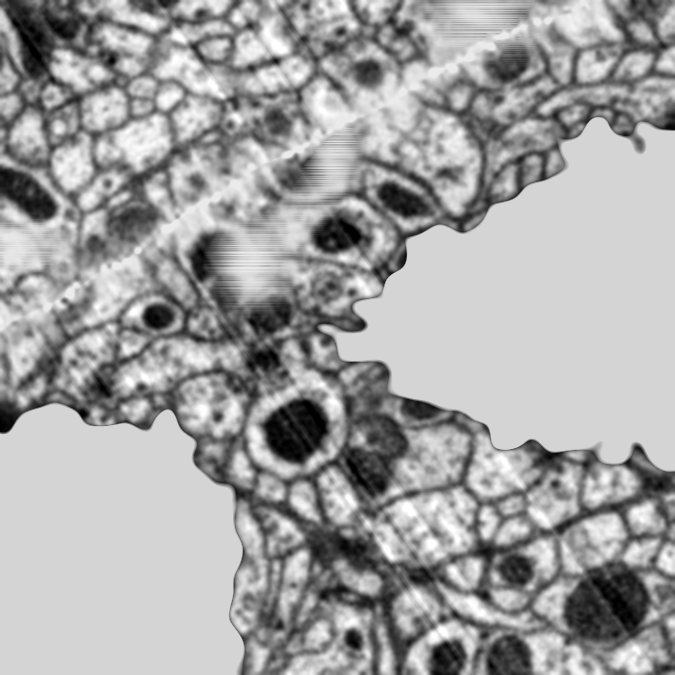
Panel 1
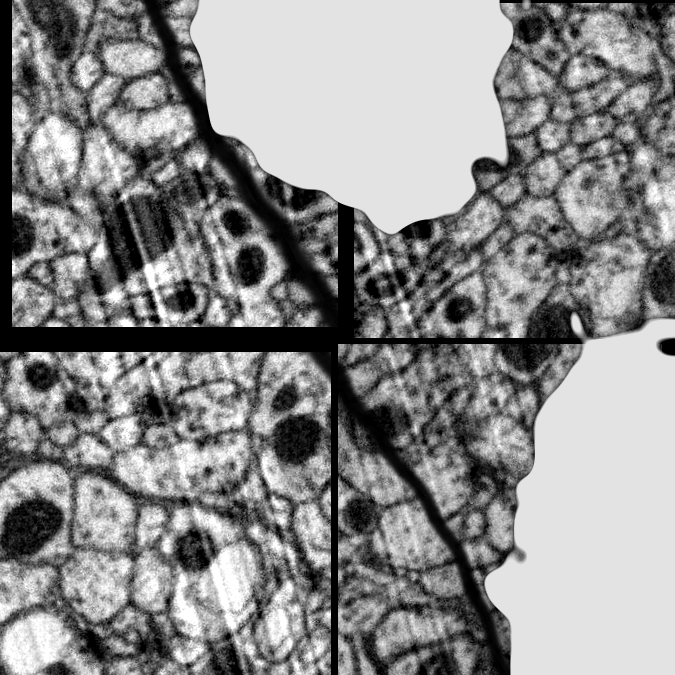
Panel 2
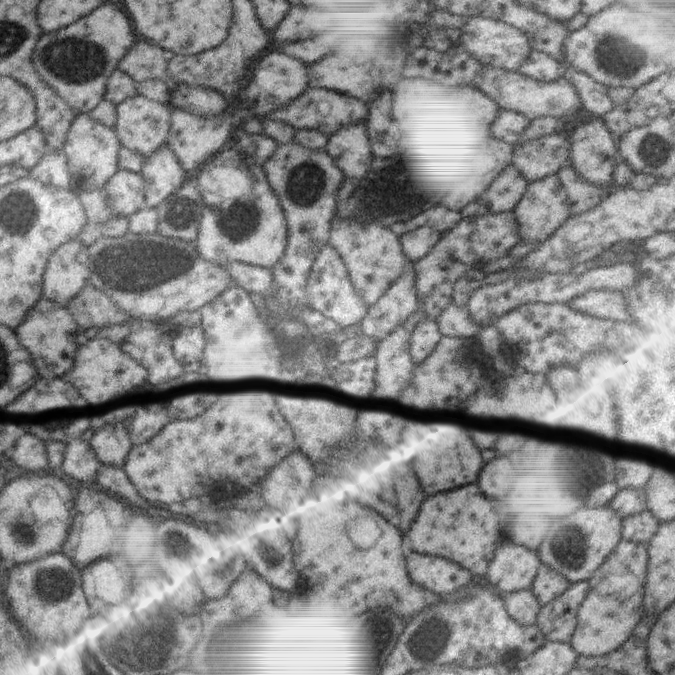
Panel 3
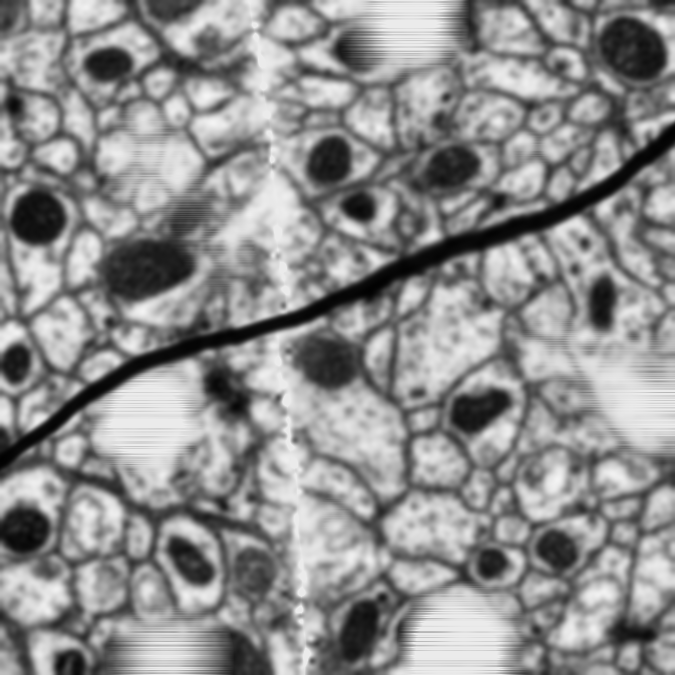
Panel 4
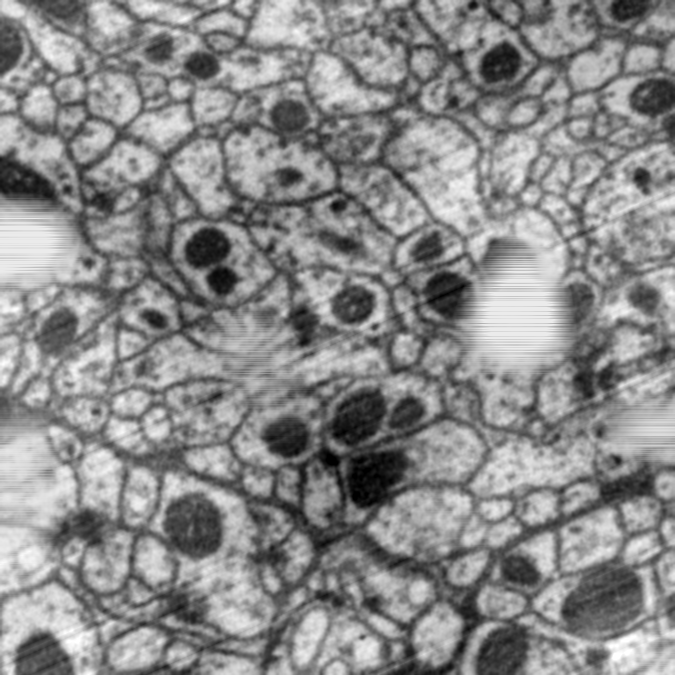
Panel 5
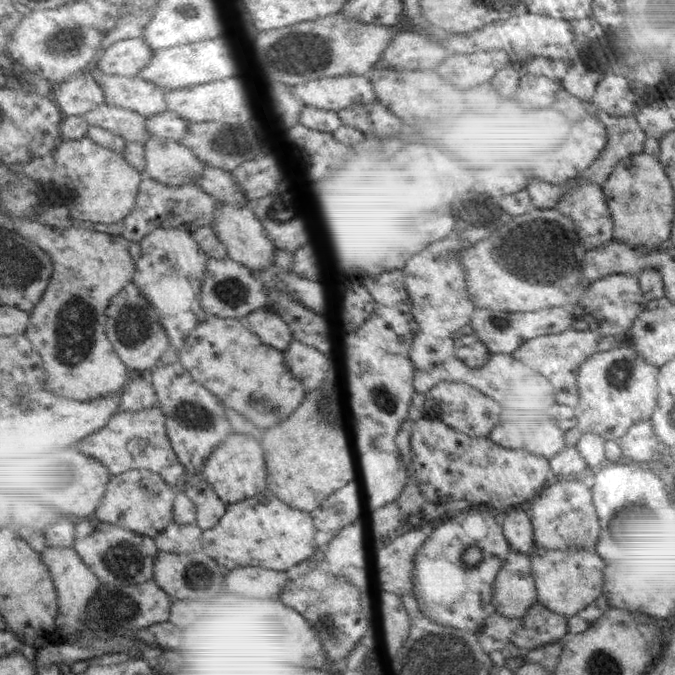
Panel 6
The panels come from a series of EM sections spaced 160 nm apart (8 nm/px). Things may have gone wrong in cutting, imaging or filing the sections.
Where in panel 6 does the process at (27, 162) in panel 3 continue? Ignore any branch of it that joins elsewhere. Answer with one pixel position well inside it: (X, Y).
(588, 138)

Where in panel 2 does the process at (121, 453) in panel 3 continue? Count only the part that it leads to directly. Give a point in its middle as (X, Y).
(122, 434)

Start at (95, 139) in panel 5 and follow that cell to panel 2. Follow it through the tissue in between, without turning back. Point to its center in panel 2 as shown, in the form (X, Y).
(104, 170)

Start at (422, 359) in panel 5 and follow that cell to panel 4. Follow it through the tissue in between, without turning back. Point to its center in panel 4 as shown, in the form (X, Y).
(414, 289)

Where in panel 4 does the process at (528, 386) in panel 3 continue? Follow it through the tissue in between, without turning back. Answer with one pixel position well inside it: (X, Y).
(535, 359)

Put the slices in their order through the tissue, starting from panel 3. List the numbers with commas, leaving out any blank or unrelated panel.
3, 4, 6, 2, 1, 5

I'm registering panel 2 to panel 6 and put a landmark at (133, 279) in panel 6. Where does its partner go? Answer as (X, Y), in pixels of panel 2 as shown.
(557, 290)

